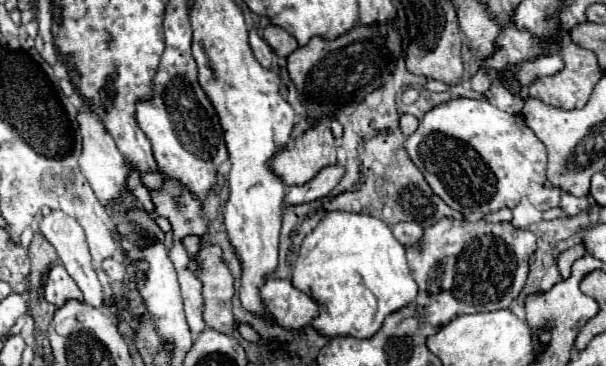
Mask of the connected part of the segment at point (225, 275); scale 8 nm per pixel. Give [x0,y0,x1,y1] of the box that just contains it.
[187,243,237,335]

